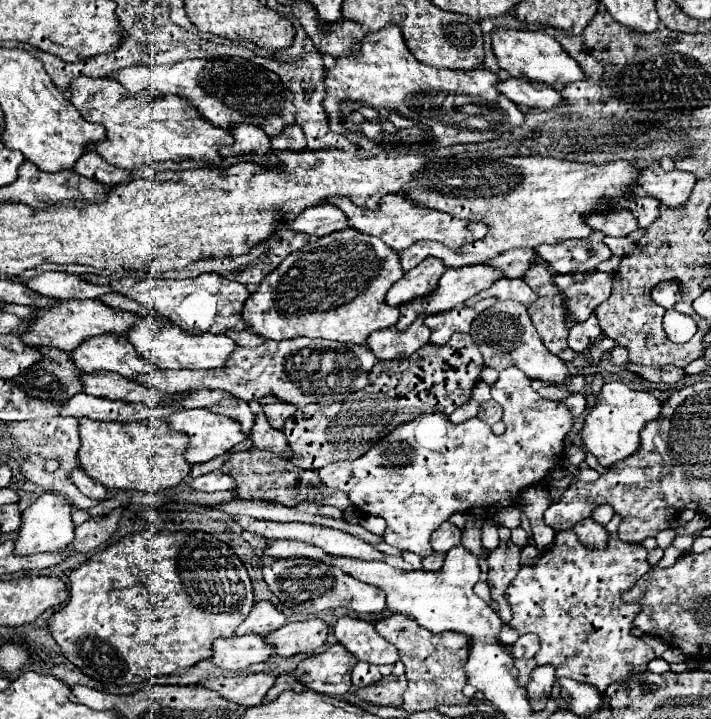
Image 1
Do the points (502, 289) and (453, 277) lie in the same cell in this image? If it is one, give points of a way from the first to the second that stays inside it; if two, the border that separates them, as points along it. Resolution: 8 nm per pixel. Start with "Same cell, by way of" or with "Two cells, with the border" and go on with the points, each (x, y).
Two cells, with the border (463, 306), (466, 300), (470, 300), (470, 298), (489, 288), (496, 280), (503, 277)

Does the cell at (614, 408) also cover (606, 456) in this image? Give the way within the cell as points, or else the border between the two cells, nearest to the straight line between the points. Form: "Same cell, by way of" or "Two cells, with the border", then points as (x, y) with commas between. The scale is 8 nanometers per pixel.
Same cell, by way of (612, 439)

